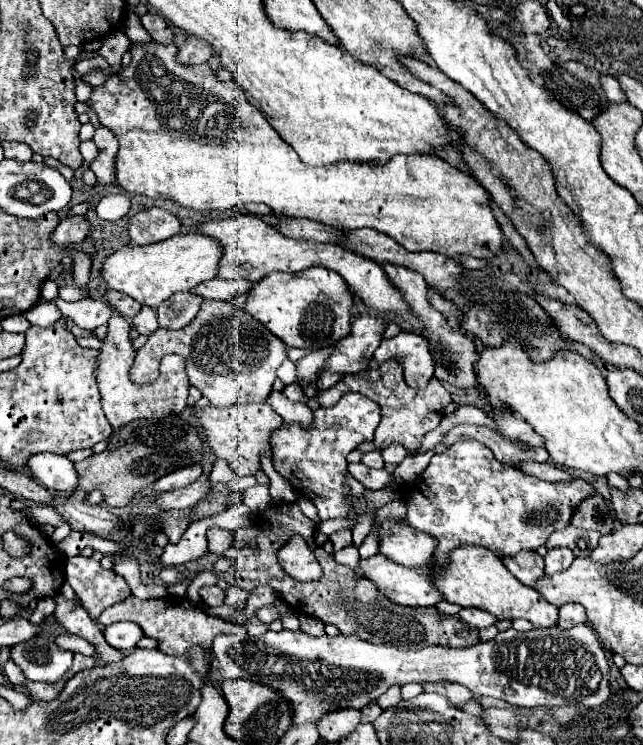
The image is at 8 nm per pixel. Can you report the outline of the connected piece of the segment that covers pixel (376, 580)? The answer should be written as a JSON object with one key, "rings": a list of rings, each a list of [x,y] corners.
{"rings":[[[375,554],[373,558],[361,560],[361,570],[385,598],[393,600],[393,604],[435,606],[441,600],[431,584],[431,576],[421,568],[405,568]]]}

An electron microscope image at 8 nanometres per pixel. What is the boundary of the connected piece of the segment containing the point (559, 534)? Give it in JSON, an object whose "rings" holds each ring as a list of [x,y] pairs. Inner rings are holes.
{"rings":[[[571,524],[567,526],[567,528],[563,528],[563,530],[557,530],[557,532],[553,532],[551,536],[549,536],[549,540],[547,540],[547,548],[555,548],[555,546],[565,546],[565,548],[571,548],[577,556],[587,556],[595,546],[597,546],[597,538],[599,538],[599,534],[595,534],[595,532],[589,532],[589,530],[583,530],[583,528],[573,528]],[[579,538],[585,538],[587,540],[587,550],[581,550],[579,546],[577,546],[577,542],[579,542]]]}

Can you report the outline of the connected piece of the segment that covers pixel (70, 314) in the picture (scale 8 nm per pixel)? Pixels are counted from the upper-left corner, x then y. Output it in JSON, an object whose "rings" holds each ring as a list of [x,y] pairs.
{"rings":[[[57,298],[53,302],[63,312],[63,316],[77,322],[77,326],[83,330],[93,330],[93,328],[105,324],[113,312],[109,308],[109,304],[105,304],[103,298],[85,298],[85,300],[77,300],[77,302],[65,302],[65,300]]]}

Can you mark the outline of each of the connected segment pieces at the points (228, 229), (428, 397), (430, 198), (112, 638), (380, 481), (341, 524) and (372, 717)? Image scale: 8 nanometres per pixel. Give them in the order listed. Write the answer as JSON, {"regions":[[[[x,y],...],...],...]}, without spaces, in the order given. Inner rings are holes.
{"regions":[[[[233,216],[227,220],[207,222],[197,228],[191,228],[195,232],[203,232],[207,236],[213,236],[221,242],[225,248],[221,264],[219,264],[219,278],[245,278],[253,284],[269,276],[271,272],[301,272],[307,268],[327,268],[333,272],[339,272],[341,278],[345,278],[349,290],[365,302],[367,308],[373,308],[379,314],[411,314],[409,304],[405,304],[405,298],[401,296],[401,290],[389,280],[383,266],[377,264],[377,260],[367,260],[365,256],[351,252],[347,248],[341,248],[339,244],[313,244],[313,240],[293,240],[277,232],[277,228],[269,226],[257,216]]],[[[387,360],[377,370],[365,372],[361,378],[359,378],[359,374],[347,374],[333,388],[319,392],[317,398],[319,398],[321,406],[333,406],[345,392],[359,392],[381,406],[383,418],[375,430],[375,444],[377,446],[385,448],[391,442],[399,442],[411,452],[415,452],[421,446],[421,440],[429,430],[437,428],[437,424],[443,418],[441,408],[445,408],[451,402],[451,394],[441,386],[441,382],[437,378],[431,378],[429,384],[421,390],[411,388],[403,378],[403,368],[397,360]],[[359,382],[363,382],[363,386],[359,386]]],[[[155,40],[145,42],[145,44],[131,44],[131,64],[117,72],[111,74],[101,86],[95,86],[87,104],[95,110],[95,114],[99,116],[99,122],[103,126],[109,126],[115,136],[119,138],[119,152],[115,158],[115,170],[117,170],[117,182],[128,193],[149,196],[149,198],[169,198],[185,208],[193,208],[199,212],[205,210],[229,210],[231,206],[237,204],[249,204],[249,202],[263,202],[267,204],[273,214],[277,216],[293,216],[293,218],[309,218],[309,220],[317,220],[321,224],[333,226],[333,228],[347,228],[347,230],[355,230],[355,228],[375,228],[377,232],[385,232],[387,236],[391,236],[393,240],[397,240],[397,244],[401,244],[405,250],[409,252],[439,252],[443,256],[453,256],[453,260],[457,264],[461,264],[463,256],[473,256],[473,258],[485,258],[491,260],[495,256],[499,256],[503,252],[503,232],[493,216],[491,210],[491,198],[489,192],[467,172],[451,166],[449,162],[437,158],[437,156],[421,156],[421,154],[397,154],[393,156],[389,162],[385,164],[333,164],[333,166],[317,166],[311,168],[307,164],[301,164],[301,158],[297,156],[297,152],[293,152],[293,148],[289,148],[289,144],[285,144],[285,140],[281,140],[281,136],[275,132],[275,128],[265,120],[265,116],[261,116],[261,112],[251,106],[251,102],[247,100],[245,92],[241,92],[241,86],[231,80],[231,82],[219,82],[215,78],[215,72],[207,66],[207,64],[199,64],[199,66],[181,66],[175,62],[175,54],[178,52],[176,44],[157,44]]],[[[117,622],[117,624],[111,624],[105,628],[105,640],[121,650],[121,652],[129,652],[137,646],[137,642],[143,638],[143,630],[133,624],[133,622]]],[[[355,462],[355,464],[349,464],[349,472],[369,490],[383,490],[391,476],[385,472],[385,470],[375,470],[375,468],[369,468],[365,466],[363,462]]],[[[345,518],[327,520],[327,522],[319,522],[319,524],[317,524],[317,532],[323,532],[323,534],[327,534],[327,536],[331,536],[333,532],[343,530],[343,528],[349,528],[349,522],[347,522]]],[[[369,704],[361,708],[361,722],[375,722],[383,710],[377,704]]]]}

